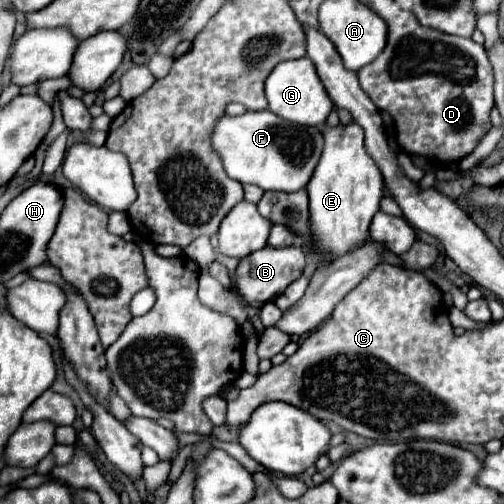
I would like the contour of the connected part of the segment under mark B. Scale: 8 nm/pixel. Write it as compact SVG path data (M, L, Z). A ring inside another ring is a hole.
M264 246L262 250L246 256L240 260L238 270L236 270L236 288L238 294L252 306L262 308L266 302L274 300L278 294L286 290L290 282L302 276L302 270L306 266L306 256L300 246L286 246L286 248L272 248Z

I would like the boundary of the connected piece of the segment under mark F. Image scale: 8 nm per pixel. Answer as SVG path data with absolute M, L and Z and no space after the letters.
M270 110L244 112L240 116L224 114L218 118L210 140L212 150L220 156L230 178L242 184L256 184L264 190L280 192L296 192L308 184L324 146L322 132L318 128L292 124Z

